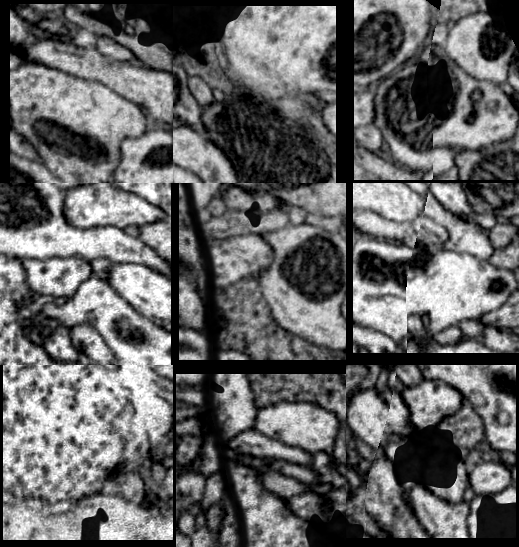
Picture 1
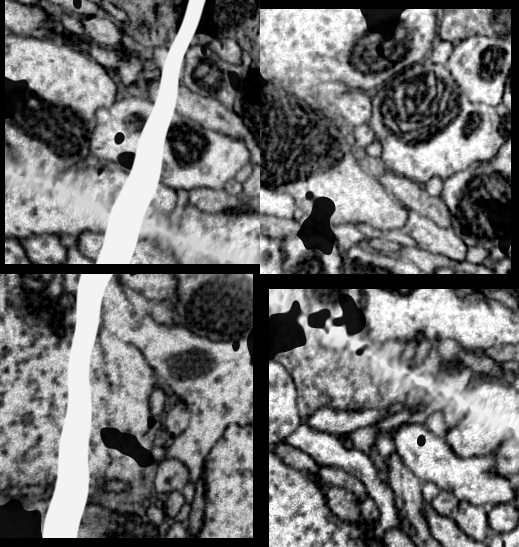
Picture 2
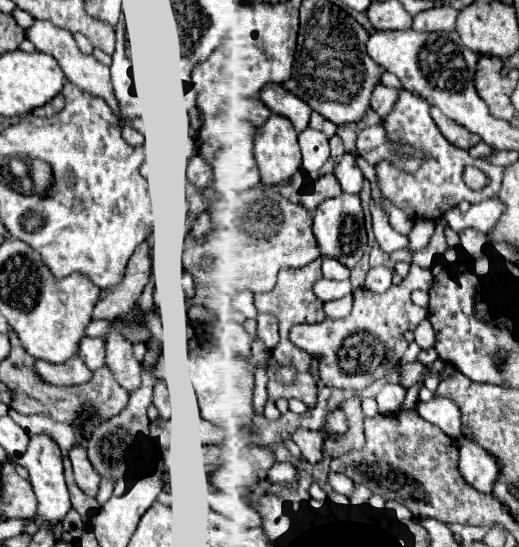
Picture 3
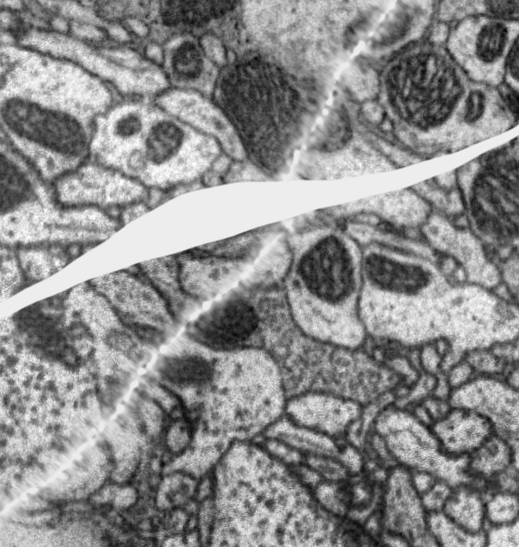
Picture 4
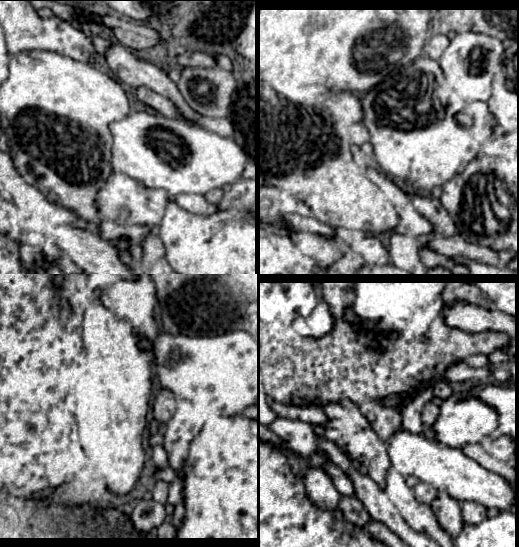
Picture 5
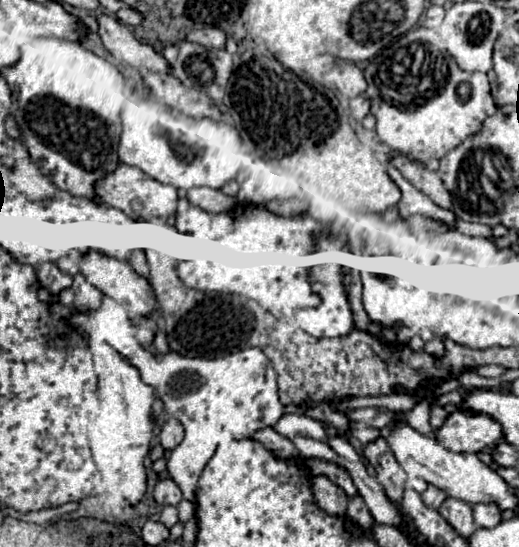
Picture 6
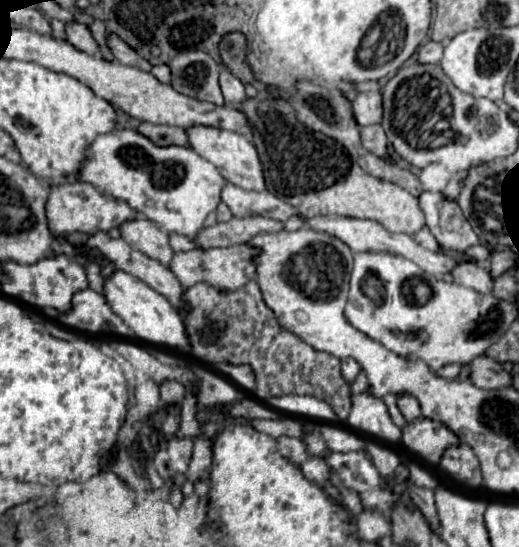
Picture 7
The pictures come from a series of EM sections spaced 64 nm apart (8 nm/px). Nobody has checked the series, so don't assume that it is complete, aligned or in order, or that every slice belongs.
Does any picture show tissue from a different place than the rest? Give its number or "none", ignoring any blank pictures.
3

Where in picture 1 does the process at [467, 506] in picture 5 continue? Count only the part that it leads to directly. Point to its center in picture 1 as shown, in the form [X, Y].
[488, 478]

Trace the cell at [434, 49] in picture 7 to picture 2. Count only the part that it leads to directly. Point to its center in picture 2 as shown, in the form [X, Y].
[443, 51]

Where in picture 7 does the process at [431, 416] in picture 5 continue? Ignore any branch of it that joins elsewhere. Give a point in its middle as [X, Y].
[409, 405]

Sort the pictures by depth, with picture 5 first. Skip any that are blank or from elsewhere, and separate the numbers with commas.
5, 6, 2, 4, 1, 7

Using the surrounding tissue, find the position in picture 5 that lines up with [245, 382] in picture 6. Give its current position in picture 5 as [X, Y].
[236, 364]

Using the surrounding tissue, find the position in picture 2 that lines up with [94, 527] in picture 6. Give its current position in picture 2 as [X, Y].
[102, 514]

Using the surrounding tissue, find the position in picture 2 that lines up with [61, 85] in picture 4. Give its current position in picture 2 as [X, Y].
[61, 76]

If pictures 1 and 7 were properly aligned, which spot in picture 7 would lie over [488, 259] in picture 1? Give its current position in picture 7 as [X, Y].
[485, 292]

